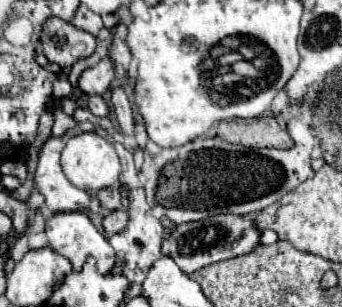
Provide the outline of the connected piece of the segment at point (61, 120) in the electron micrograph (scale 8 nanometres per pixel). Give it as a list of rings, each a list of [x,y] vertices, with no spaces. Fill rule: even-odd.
[[[61,108],[53,110],[53,114],[55,114],[55,124],[53,124],[53,132],[51,132],[53,136],[63,136],[67,130],[71,130],[71,128],[77,124],[71,116],[63,114]]]

